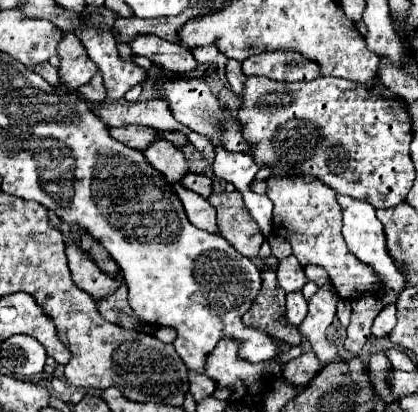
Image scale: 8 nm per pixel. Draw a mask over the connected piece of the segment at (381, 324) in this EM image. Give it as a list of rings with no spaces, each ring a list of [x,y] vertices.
[[[389,304],[389,306],[385,306],[385,308],[379,312],[379,316],[375,318],[371,332],[373,332],[373,336],[383,338],[383,336],[387,336],[387,334],[393,330],[395,324],[397,324],[397,318],[395,318],[395,306]]]

